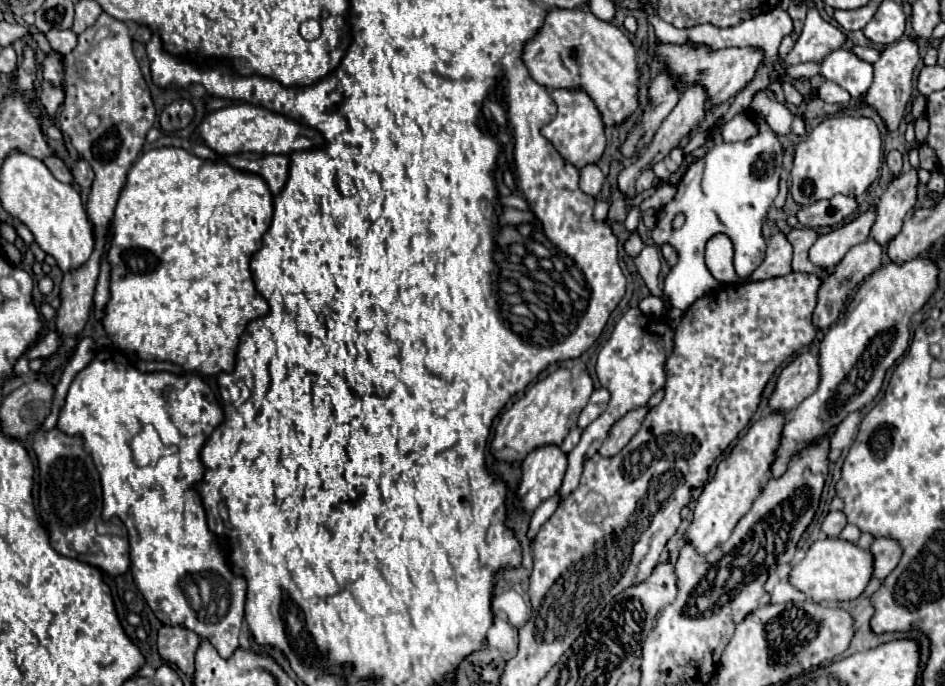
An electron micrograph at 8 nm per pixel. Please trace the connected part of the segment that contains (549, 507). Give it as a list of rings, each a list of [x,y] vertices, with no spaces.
[[[556,492],[552,498],[544,500],[544,502],[538,506],[538,510],[532,514],[532,522],[530,522],[530,530],[528,530],[528,538],[530,538],[530,540],[536,536],[538,528],[554,514],[554,510],[558,508],[558,502],[560,502],[560,492]]]

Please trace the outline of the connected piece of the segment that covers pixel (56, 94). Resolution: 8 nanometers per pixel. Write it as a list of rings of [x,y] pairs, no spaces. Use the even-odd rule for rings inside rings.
[[[42,82],[42,92],[40,92],[40,102],[48,110],[48,116],[54,116],[58,106],[64,102],[64,92],[60,88],[50,86],[48,82]]]

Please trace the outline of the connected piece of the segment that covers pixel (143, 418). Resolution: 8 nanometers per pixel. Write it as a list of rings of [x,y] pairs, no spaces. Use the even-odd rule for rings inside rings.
[[[100,350],[92,364],[88,364],[74,378],[66,404],[60,410],[58,428],[70,436],[82,436],[86,452],[92,454],[94,464],[100,472],[102,490],[104,490],[104,510],[102,518],[110,520],[118,516],[126,530],[130,542],[130,562],[132,576],[146,598],[150,610],[164,626],[186,626],[194,630],[200,638],[206,638],[222,658],[230,658],[234,650],[240,648],[240,626],[244,620],[246,606],[246,580],[234,576],[228,566],[226,552],[218,546],[216,538],[210,534],[206,526],[206,514],[200,502],[194,484],[202,478],[204,468],[200,462],[200,448],[214,432],[218,424],[222,424],[224,412],[220,402],[212,394],[210,386],[192,372],[170,374],[170,372],[154,372],[144,374],[136,370],[122,352],[118,350]],[[146,424],[152,424],[164,446],[176,446],[178,452],[172,456],[164,456],[156,462],[156,466],[138,466],[134,464],[130,442],[136,434],[142,432]]]

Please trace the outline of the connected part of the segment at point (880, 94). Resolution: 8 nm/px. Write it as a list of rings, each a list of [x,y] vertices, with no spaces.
[[[902,38],[890,46],[886,46],[878,58],[878,62],[874,62],[874,82],[868,88],[868,92],[864,94],[864,102],[866,106],[874,108],[878,112],[878,116],[884,120],[886,128],[890,132],[896,132],[904,114],[906,114],[906,104],[912,98],[912,72],[916,68],[920,60],[918,54],[918,46],[914,40],[910,38]]]

